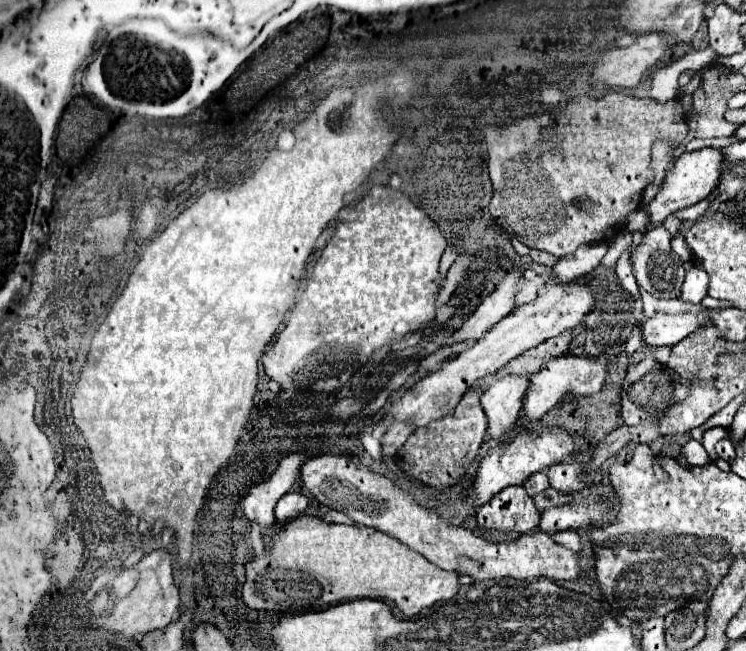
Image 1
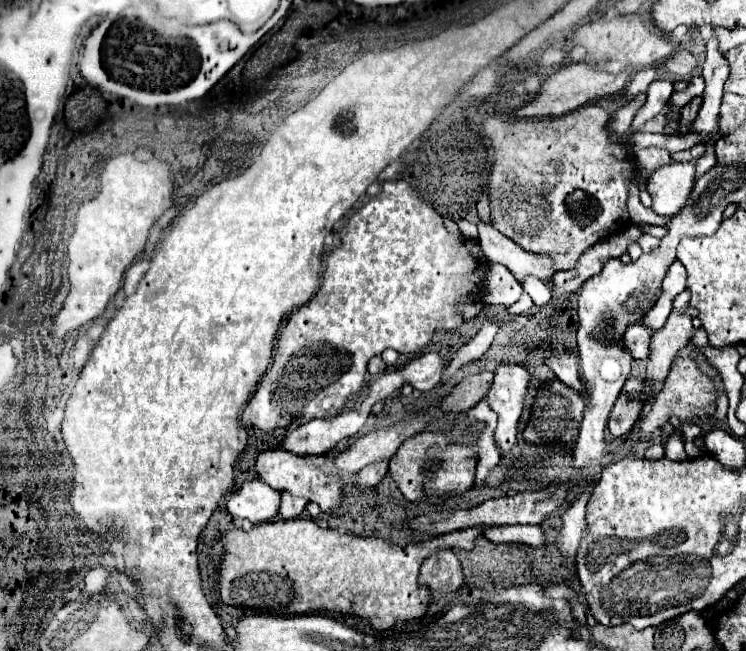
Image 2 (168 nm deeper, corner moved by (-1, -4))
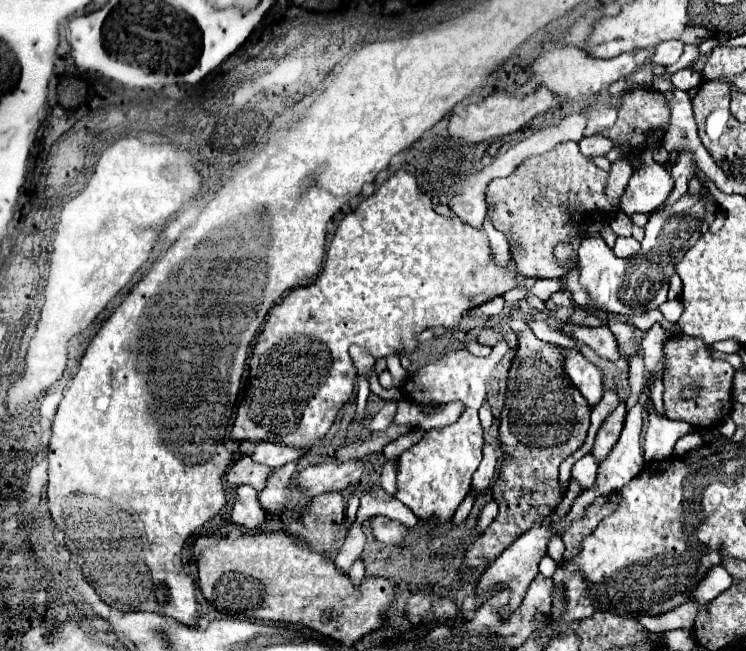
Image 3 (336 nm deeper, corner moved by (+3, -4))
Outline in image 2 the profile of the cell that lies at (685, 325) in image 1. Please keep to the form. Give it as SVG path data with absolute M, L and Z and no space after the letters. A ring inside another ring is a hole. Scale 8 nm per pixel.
M632 324L626 334L624 334L624 342L626 348L632 352L634 358L642 358L646 360L650 356L650 340L652 340L654 330L646 324Z

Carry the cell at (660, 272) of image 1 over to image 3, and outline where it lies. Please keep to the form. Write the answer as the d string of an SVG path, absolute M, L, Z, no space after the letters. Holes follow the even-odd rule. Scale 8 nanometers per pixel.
M618 238L612 250L619 258L628 258L628 256L633 256L640 252L640 242L636 242L634 238Z

